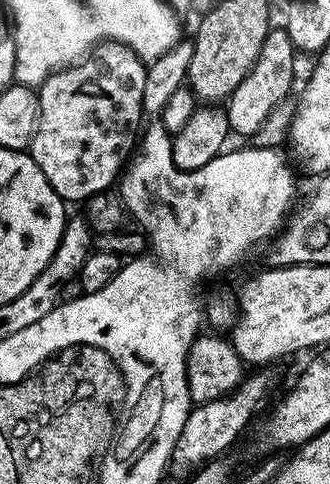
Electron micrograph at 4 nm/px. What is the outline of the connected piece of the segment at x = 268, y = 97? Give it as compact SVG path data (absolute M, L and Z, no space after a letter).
M282 26L269 27L266 42L262 42L262 50L258 50L258 59L254 62L254 66L250 66L250 74L246 74L246 78L242 78L242 82L238 82L238 90L234 90L234 94L228 97L226 101L228 127L235 135L237 132L240 136L252 138L262 126L262 122L266 120L266 116L274 109L274 106L289 96L293 91L291 89L292 83L296 80L296 59L298 59L298 53L295 46L290 42L287 30Z

